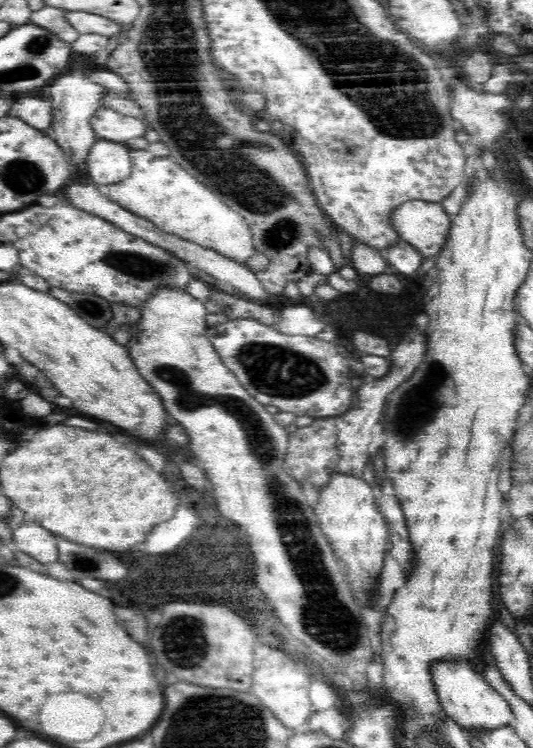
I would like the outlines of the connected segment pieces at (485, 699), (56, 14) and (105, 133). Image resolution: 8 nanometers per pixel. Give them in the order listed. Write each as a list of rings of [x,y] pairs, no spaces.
[[[436,660],[430,668],[443,711],[468,732],[486,732],[508,726],[513,720],[509,702],[483,677],[479,668],[460,660]]]
[[[44,4],[31,13],[30,23],[41,26],[64,42],[73,43],[81,35],[64,17],[64,9]]]
[[[102,108],[90,119],[91,127],[98,138],[125,143],[130,138],[145,136],[148,124],[142,119],[124,116],[111,108]]]

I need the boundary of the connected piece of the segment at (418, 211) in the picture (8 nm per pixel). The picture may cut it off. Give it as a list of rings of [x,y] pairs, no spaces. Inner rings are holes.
[[[413,200],[398,206],[390,216],[390,225],[398,232],[400,238],[410,246],[418,249],[422,257],[435,257],[445,245],[450,230],[452,216],[444,211],[441,203]]]

